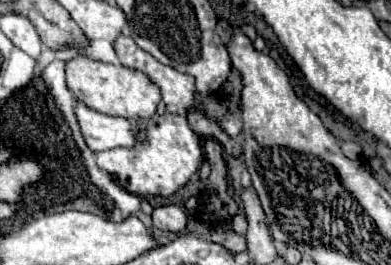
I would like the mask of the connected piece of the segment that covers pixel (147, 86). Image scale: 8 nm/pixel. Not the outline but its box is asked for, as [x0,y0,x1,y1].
[67,56,161,120]

